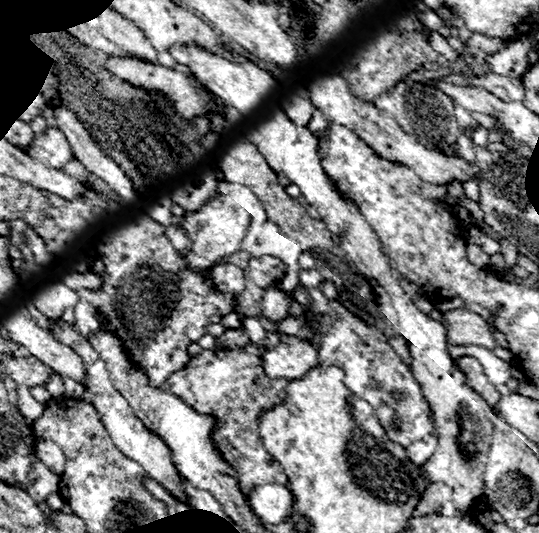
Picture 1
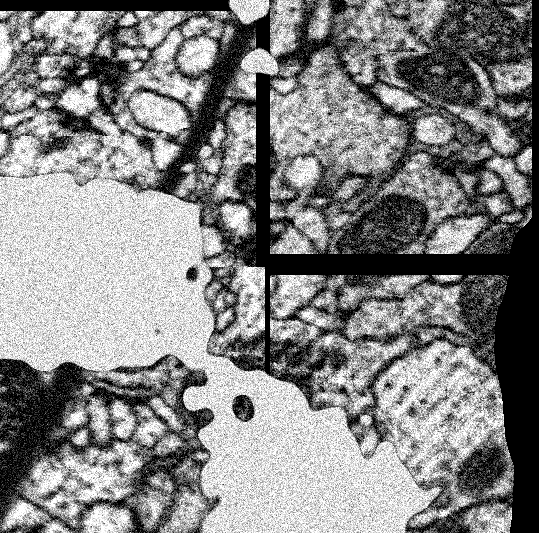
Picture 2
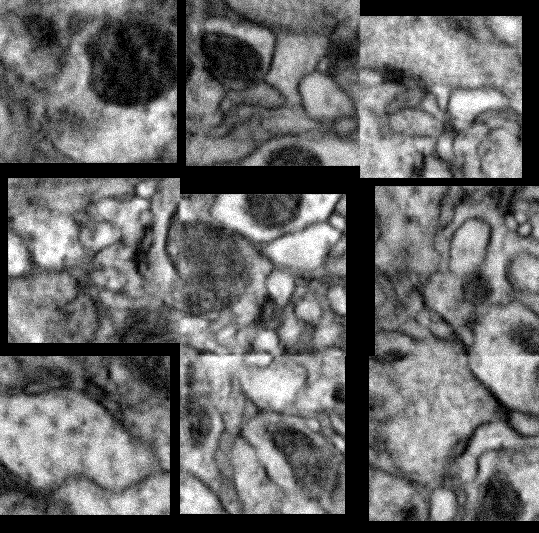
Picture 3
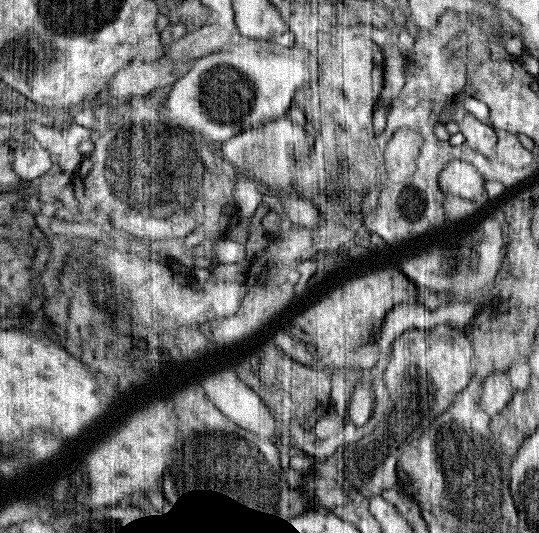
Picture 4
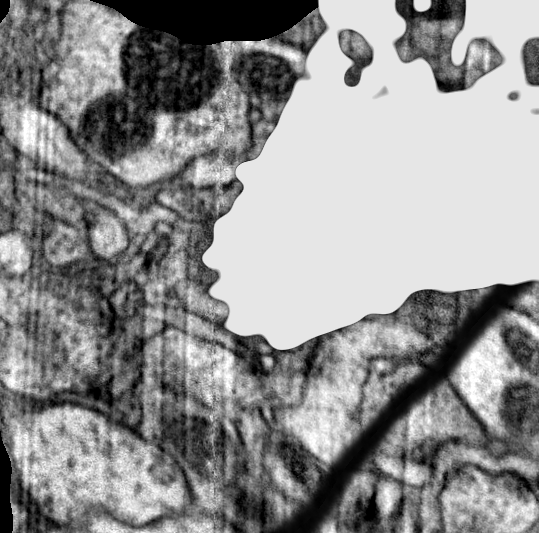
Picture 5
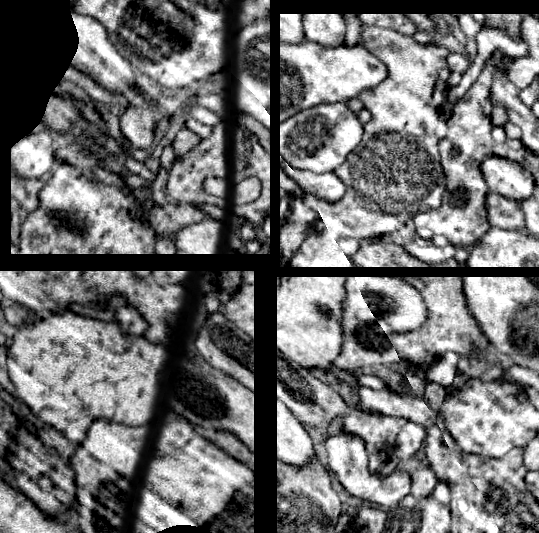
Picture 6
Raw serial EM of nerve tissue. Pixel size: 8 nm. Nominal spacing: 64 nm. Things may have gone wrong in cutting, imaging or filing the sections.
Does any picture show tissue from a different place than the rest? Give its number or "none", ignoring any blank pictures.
1

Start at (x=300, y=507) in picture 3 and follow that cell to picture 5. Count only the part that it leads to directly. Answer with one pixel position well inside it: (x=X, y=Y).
(x=255, y=508)

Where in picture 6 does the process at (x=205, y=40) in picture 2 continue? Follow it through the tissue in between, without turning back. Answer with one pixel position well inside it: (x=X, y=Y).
(x=508, y=177)

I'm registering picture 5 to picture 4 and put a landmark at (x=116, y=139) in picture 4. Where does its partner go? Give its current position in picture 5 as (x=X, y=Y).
(x=194, y=223)

